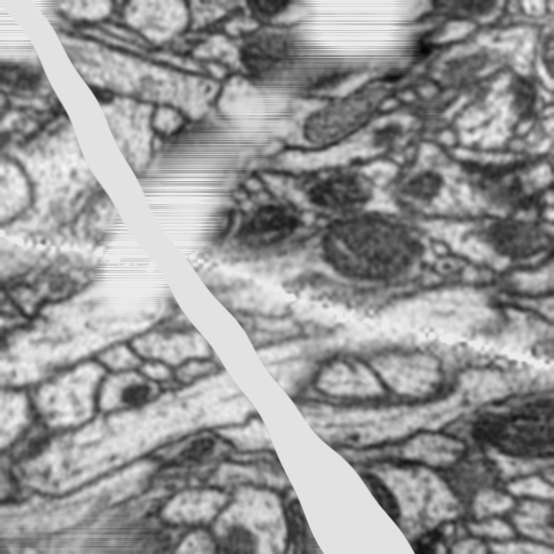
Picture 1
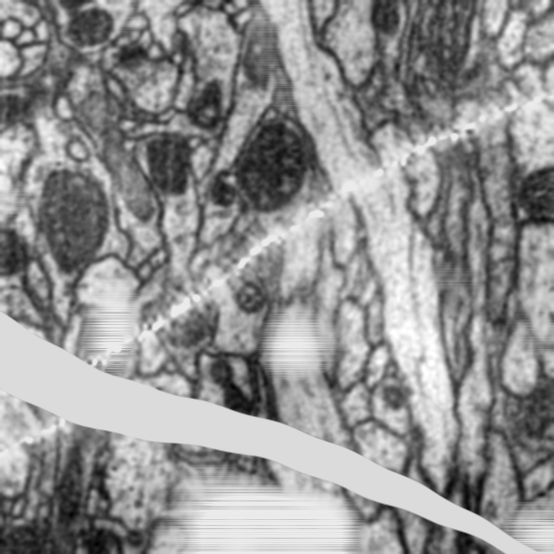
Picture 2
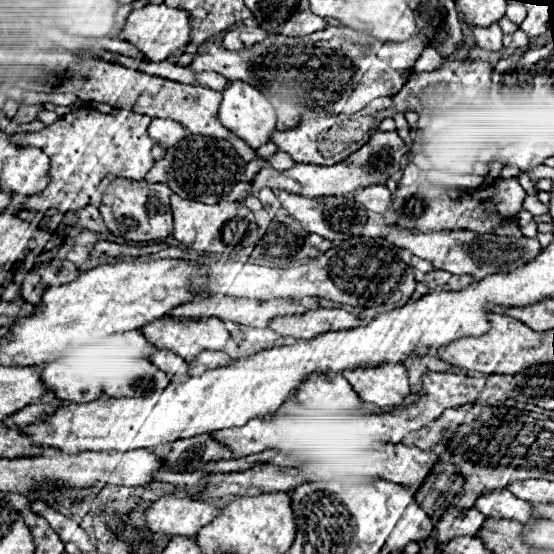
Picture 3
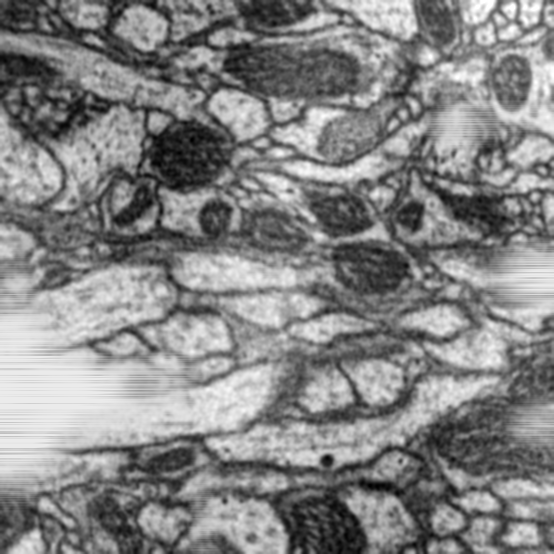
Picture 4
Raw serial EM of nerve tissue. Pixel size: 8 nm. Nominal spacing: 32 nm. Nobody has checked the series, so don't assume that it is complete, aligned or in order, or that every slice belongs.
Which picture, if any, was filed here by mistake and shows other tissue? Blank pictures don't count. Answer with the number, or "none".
none

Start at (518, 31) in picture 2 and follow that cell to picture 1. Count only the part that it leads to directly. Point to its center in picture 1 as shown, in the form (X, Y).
(528, 488)

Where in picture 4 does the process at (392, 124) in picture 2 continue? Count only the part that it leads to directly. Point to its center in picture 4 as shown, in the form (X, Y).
(379, 383)

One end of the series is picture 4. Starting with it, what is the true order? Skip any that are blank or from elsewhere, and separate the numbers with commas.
4, 1, 3, 2

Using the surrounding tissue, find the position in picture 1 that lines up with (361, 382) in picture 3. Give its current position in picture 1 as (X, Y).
(392, 374)

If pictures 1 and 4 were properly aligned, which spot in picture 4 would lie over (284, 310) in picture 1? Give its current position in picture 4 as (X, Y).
(280, 325)

